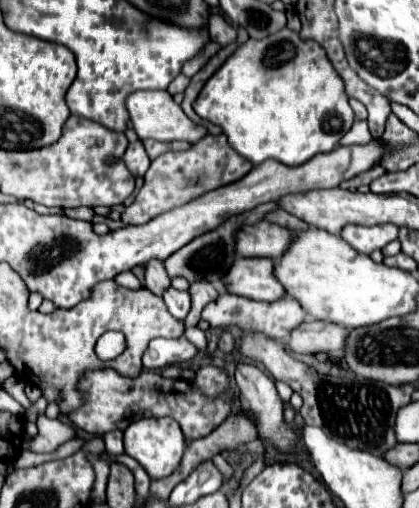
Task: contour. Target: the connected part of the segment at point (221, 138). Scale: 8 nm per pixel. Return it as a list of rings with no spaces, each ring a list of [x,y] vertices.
[[[209,134],[185,152],[167,152],[165,156],[159,156],[157,160],[153,160],[145,174],[143,188],[139,190],[135,202],[125,208],[121,220],[127,224],[147,224],[149,220],[153,220],[155,216],[171,208],[177,208],[209,190],[215,190],[225,184],[231,184],[233,180],[239,180],[251,168],[253,164],[249,164],[249,160],[233,152],[225,134],[219,134],[219,136]]]

